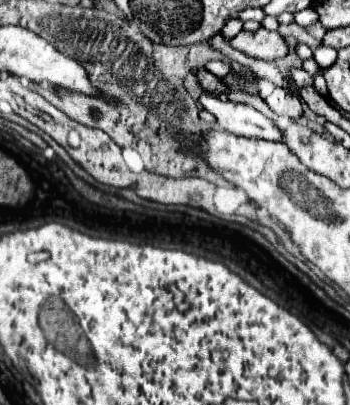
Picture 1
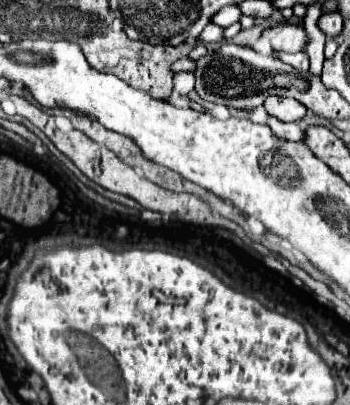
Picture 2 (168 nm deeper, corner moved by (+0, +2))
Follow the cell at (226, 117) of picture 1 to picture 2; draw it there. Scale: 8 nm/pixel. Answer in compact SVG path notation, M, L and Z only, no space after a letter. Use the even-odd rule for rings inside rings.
M269 117L267 123L269 123L269 129L277 137L281 137L281 139L287 139L287 141L303 141L305 131L303 131L303 127L299 123L283 123L283 121L277 121L275 117Z

